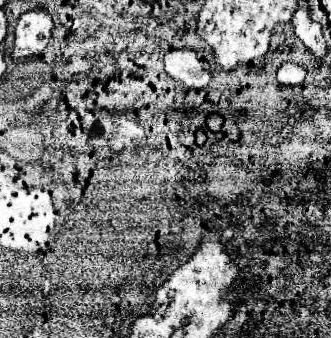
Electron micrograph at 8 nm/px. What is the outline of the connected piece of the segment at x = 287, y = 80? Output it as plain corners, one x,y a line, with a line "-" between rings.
283,63
277,71
277,81
283,85
299,85
307,77
307,69
297,63

